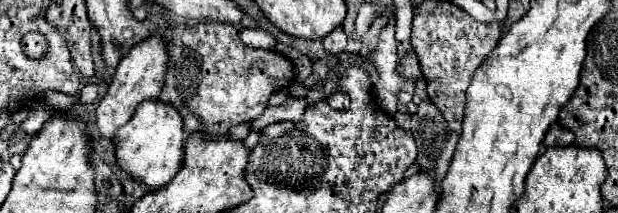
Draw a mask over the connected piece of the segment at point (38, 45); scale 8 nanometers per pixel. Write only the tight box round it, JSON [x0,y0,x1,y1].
[24,32,47,57]

